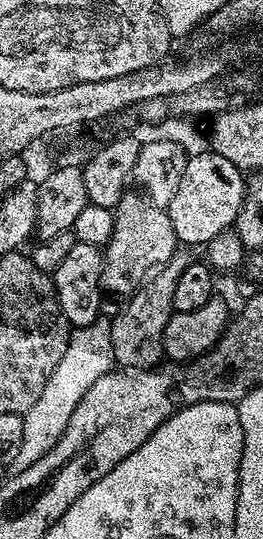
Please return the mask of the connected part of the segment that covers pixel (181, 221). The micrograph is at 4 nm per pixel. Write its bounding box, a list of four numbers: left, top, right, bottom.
[165,152,245,247]

